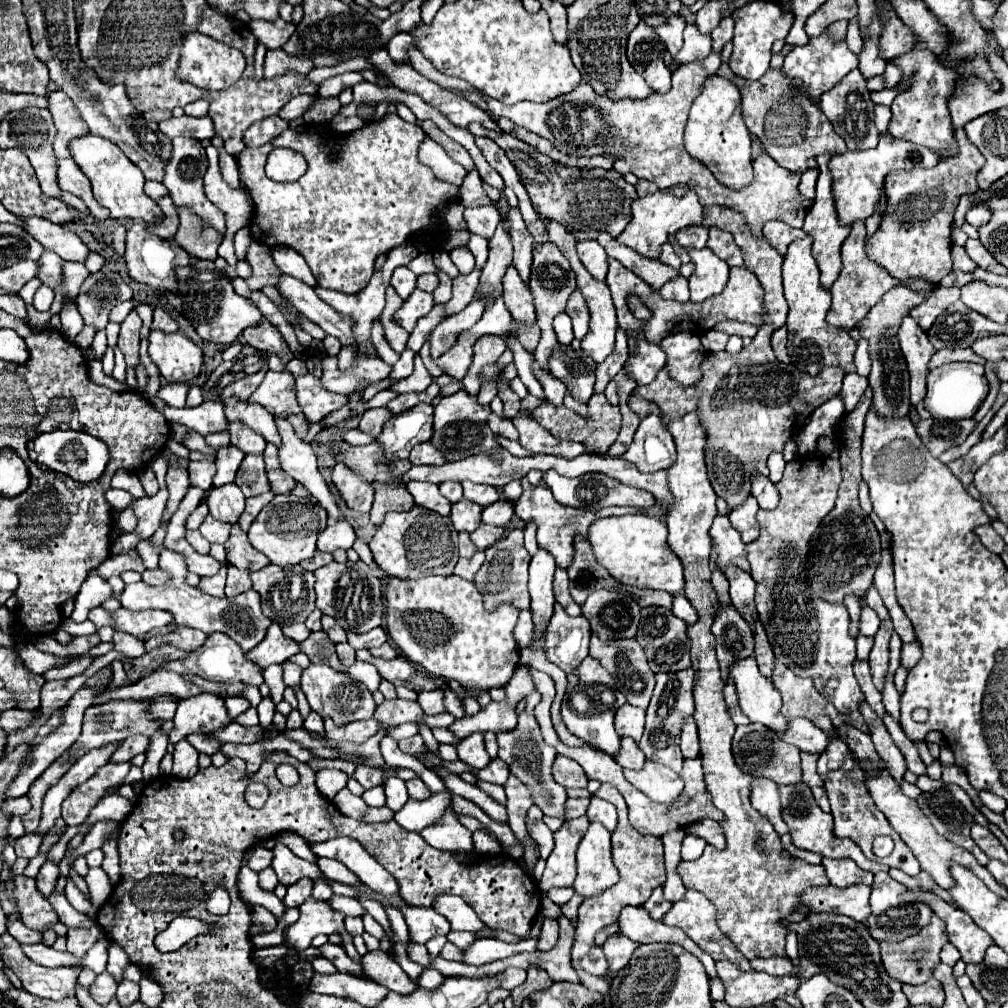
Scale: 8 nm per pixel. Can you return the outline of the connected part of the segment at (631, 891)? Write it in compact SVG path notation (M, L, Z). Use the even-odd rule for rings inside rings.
M602 783L595 796L615 804L617 814L619 814L619 824L617 824L615 832L611 834L611 844L613 844L613 862L615 862L615 868L619 870L621 878L619 878L619 882L615 886L603 890L597 896L585 898L581 902L581 906L579 906L579 922L577 922L577 928L575 928L575 944L573 944L573 968L577 970L579 982L583 986L587 986L591 992L599 992L599 994L605 996L609 992L609 980L601 978L601 976L587 974L581 968L581 958L585 954L589 954L589 950L595 946L597 932L603 930L605 926L613 924L619 918L619 912L625 906L641 906L651 896L651 892L665 882L665 866L663 866L663 842L661 842L661 838L643 836L629 824L627 804L625 804L625 800L623 800L623 796L619 794L619 791L609 783Z

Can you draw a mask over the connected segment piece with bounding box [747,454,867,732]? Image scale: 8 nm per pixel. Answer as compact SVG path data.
M809 454L809 456L801 456L801 458L787 462L783 478L775 484L775 488L781 494L781 502L775 510L757 512L761 534L753 544L747 544L747 560L751 564L751 576L757 582L757 596L755 596L757 614L767 632L767 638L773 646L777 660L783 660L783 664L787 664L787 668L791 668L797 676L811 676L815 680L817 690L821 690L821 694L839 712L843 712L855 728L867 732L867 726L859 712L859 700L865 700L865 698L853 674L855 640L851 638L851 632L849 632L851 620L847 616L847 608L843 602L831 604L827 600L819 600L819 596L811 594L811 584L799 580L799 574L805 572L801 564L807 560L811 536L815 534L815 528L819 528L821 520L833 510L839 482L841 482L841 468L839 468L839 460L835 458L829 458L823 454Z

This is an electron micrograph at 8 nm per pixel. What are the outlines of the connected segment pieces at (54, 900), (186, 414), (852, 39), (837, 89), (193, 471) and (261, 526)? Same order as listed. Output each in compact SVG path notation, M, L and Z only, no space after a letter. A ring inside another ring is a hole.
M57 890L51 894L49 902L51 902L51 906L55 908L59 920L63 920L63 924L67 924L67 928L75 928L75 926L89 928L89 926L93 926L93 920L89 920L89 918L85 918L83 914L79 914L79 912L69 904L69 900L67 900L63 894L59 894Z
M159 398L151 400L151 404L163 412L167 422L177 422L183 424L201 436L209 436L215 432L227 430L227 418L223 414L223 404L221 402L203 402L201 406L195 408L171 408L163 404Z
M853 18L849 22L849 30L847 30L847 46L859 54L861 52L861 46L863 46L863 38L861 38L861 28L859 28L859 20Z
M855 68L839 84L835 84L831 90L827 90L819 98L819 108L831 120L831 124L835 126L835 132L845 140L847 150L865 150L865 148L877 146L879 130L873 124L875 104L873 104L871 92L867 90L865 84L867 84L867 78L861 74L859 68Z
M203 460L203 462L193 462L189 464L189 478L191 484L201 488L203 492L211 490L211 478L215 474L215 464L213 460Z
M281 494L281 496L275 496L271 504L263 508L263 512L259 512L259 516L255 518L255 524L251 524L251 530L247 534L253 548L263 552L271 560L271 564L287 566L287 564L299 564L303 560L313 558L317 550L315 548L317 534L325 528L325 522L327 522L327 512L315 502L315 498Z

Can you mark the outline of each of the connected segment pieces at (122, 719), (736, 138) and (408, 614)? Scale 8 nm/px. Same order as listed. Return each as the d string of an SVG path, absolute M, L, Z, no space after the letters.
M111 700L111 702L103 702L103 704L95 704L95 706L89 706L87 712L85 712L85 720L83 720L83 732L79 736L79 740L63 754L59 756L29 788L27 792L27 798L31 800L33 804L33 810L29 810L23 820L25 820L25 832L31 834L37 830L39 826L39 820L41 820L41 800L45 796L45 792L59 782L59 778L71 768L71 764L75 764L75 760L79 756L83 756L85 752L89 752L91 748L97 748L97 746L103 746L107 744L109 740L125 740L127 736L131 734L145 734L145 736L151 736L155 734L155 730L161 726L161 722L155 722L151 720L151 716L147 714L147 706L141 702L141 700Z
M717 74L707 76L689 110L689 120L685 126L685 150L703 162L715 174L715 178L729 188L743 188L753 180L751 132L741 118L741 94L735 84Z
M425 576L417 580L395 580L389 578L385 590L385 624L391 640L401 650L401 654L423 666L429 674L443 680L457 680L473 698L479 698L481 692L493 688L505 688L519 666L519 648L513 638L513 628L519 618L519 608L513 604L499 604L493 612L485 610L483 594L475 588L473 582L463 580L461 576Z

